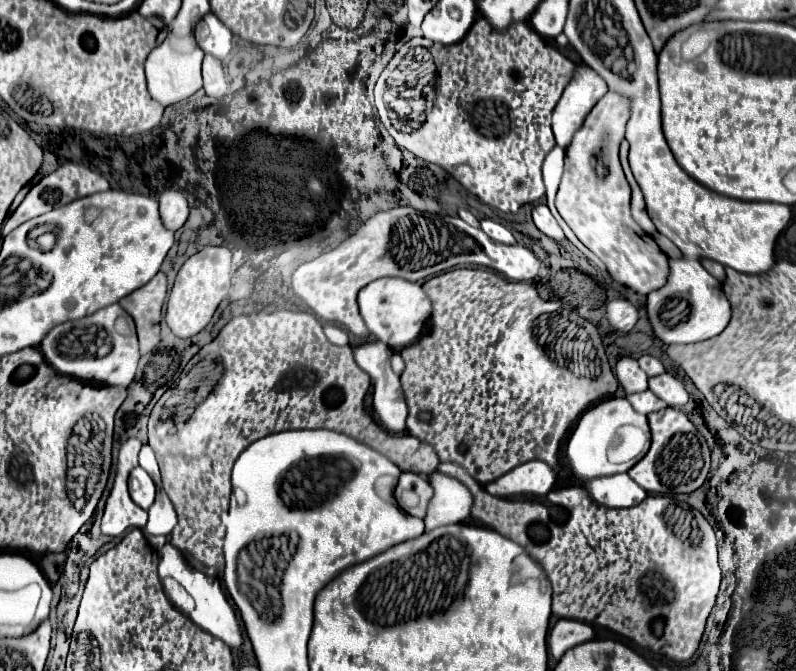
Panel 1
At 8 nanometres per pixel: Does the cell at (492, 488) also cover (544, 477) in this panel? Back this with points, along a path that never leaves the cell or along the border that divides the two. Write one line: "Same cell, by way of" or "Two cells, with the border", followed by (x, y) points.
Same cell, by way of (519, 486)

